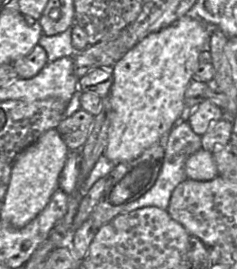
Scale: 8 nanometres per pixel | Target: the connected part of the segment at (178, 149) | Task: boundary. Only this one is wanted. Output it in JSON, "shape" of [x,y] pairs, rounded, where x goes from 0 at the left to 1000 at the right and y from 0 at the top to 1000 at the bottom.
{"shape":[[[751,442],[692,528],[684,621],[650,688],[591,736],[536,758],[515,784],[549,792],[608,770],[705,781],[734,703],[789,665],[781,602],[848,554],[848,506],[789,454]]]}

